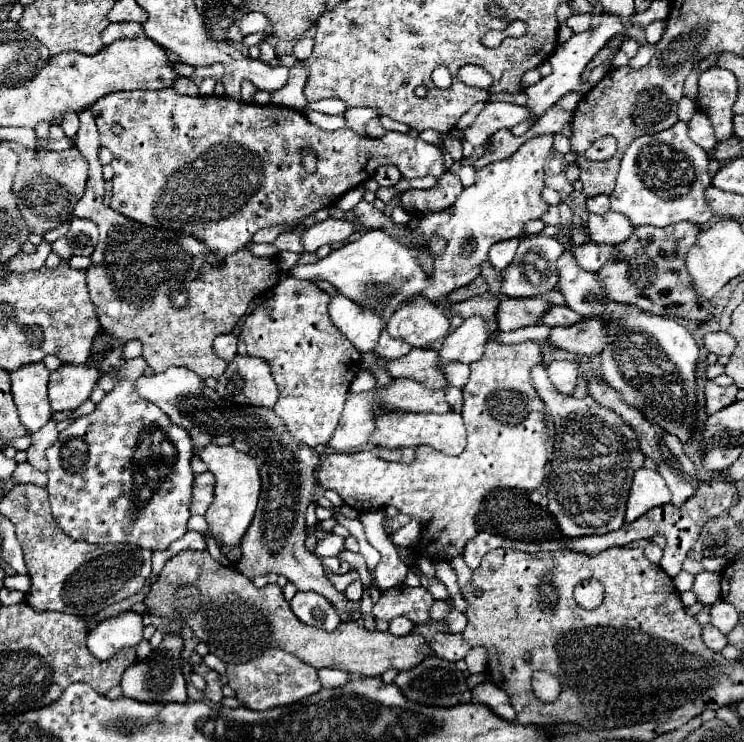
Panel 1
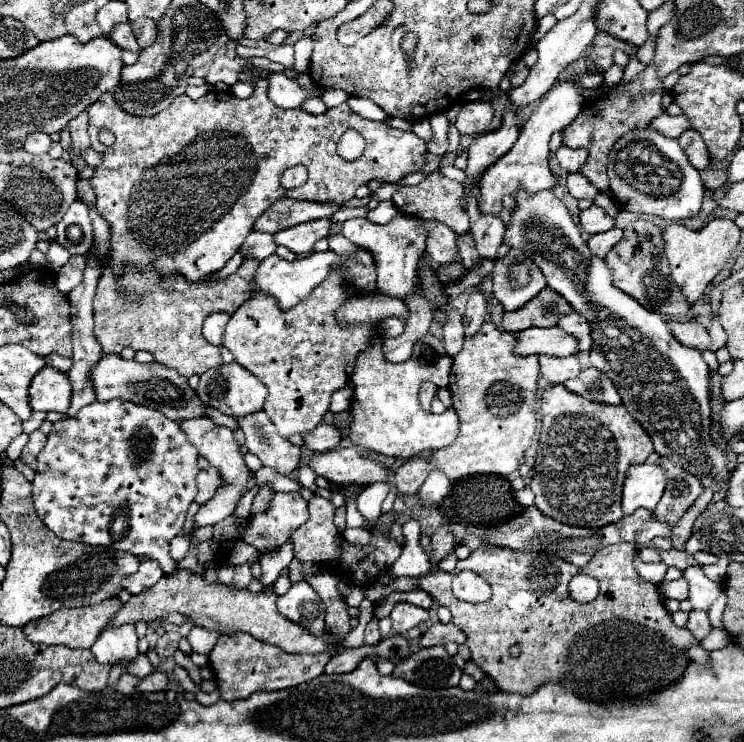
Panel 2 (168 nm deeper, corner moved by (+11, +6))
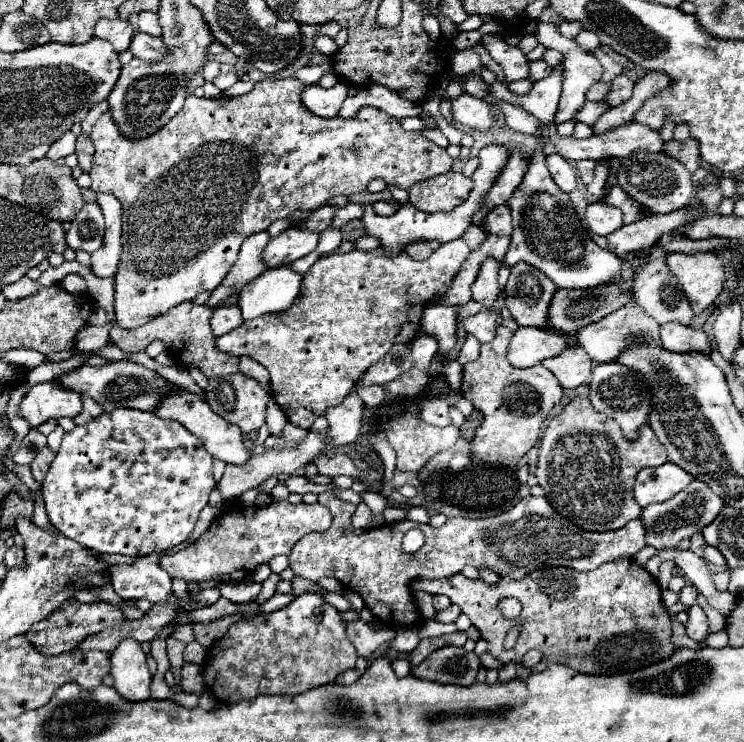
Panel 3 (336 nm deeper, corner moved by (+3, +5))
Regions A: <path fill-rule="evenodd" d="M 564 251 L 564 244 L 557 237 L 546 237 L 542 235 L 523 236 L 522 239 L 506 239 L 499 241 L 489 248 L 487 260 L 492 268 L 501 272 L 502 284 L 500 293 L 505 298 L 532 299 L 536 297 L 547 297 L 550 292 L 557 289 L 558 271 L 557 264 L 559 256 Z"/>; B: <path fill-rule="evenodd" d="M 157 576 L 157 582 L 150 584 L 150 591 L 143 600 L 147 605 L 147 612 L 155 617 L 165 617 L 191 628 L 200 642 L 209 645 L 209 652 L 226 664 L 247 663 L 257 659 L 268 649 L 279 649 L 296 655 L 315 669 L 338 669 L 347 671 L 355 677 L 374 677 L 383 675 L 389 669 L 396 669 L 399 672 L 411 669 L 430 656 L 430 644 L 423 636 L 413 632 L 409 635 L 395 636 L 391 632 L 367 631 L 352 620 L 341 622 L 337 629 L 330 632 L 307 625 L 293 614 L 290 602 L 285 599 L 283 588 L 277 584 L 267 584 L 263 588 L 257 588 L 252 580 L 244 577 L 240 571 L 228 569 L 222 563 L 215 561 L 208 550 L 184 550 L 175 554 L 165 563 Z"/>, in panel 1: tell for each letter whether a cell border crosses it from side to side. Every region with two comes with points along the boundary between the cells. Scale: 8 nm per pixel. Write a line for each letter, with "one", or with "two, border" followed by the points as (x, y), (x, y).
A: two, border (520, 240), (510, 263), (500, 271)
B: one

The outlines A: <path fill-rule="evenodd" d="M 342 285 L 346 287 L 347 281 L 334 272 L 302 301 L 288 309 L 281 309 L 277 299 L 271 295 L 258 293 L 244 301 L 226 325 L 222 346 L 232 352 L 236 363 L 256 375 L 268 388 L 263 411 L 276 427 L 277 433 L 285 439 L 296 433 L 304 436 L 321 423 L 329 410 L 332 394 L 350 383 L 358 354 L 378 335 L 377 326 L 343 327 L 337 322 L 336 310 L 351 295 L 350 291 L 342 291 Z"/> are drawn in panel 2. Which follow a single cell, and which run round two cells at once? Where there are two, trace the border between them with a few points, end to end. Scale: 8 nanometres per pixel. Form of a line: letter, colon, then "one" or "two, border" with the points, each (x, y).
A: one

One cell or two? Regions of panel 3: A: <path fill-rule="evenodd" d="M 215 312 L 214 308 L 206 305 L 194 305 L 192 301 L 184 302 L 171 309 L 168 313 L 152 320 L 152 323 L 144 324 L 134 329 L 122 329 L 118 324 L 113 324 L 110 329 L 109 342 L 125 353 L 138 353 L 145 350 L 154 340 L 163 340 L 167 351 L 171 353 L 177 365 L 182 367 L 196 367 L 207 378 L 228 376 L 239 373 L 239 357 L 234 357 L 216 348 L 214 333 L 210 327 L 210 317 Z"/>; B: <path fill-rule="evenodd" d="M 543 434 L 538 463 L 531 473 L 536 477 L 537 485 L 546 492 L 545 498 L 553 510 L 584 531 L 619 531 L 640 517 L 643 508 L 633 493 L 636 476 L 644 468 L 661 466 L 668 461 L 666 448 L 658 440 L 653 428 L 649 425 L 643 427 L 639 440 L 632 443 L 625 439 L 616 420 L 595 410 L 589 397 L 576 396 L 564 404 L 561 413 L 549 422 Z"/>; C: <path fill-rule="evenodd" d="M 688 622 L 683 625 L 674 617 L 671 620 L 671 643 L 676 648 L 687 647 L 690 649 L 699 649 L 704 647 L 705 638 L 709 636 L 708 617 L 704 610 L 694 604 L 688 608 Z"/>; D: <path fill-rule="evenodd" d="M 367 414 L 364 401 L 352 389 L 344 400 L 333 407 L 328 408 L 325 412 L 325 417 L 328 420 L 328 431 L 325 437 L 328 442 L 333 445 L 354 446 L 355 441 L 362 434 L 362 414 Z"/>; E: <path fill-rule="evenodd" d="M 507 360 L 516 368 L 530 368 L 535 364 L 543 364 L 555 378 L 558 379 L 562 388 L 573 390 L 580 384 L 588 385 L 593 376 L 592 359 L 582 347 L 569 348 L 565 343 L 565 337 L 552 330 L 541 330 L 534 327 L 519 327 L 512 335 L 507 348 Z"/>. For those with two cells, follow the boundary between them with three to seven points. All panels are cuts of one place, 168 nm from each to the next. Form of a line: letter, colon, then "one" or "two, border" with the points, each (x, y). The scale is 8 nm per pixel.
A: one
B: one
C: two, border (685, 625), (685, 632), (690, 637), (696, 641), (703, 642)
D: one
E: two, border (568, 347), (546, 358), (541, 363)

